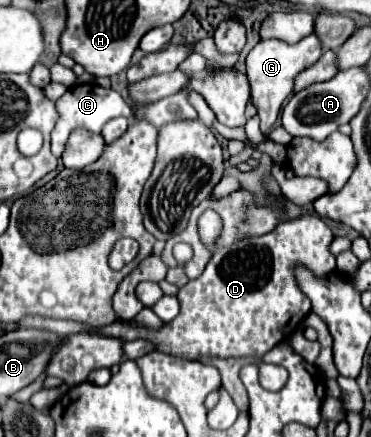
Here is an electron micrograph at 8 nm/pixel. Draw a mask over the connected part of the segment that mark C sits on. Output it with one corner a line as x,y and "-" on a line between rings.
84,83
84,85
74,85
70,87
58,101
56,101
56,109
60,113
60,119
52,131
52,153
54,157
60,157
66,145
68,135
74,129
86,129
90,133
100,133
104,123
108,123
108,119
116,119
116,117
134,117
132,107
128,107
128,103
122,99
120,93
116,93
114,89
104,89
96,83

